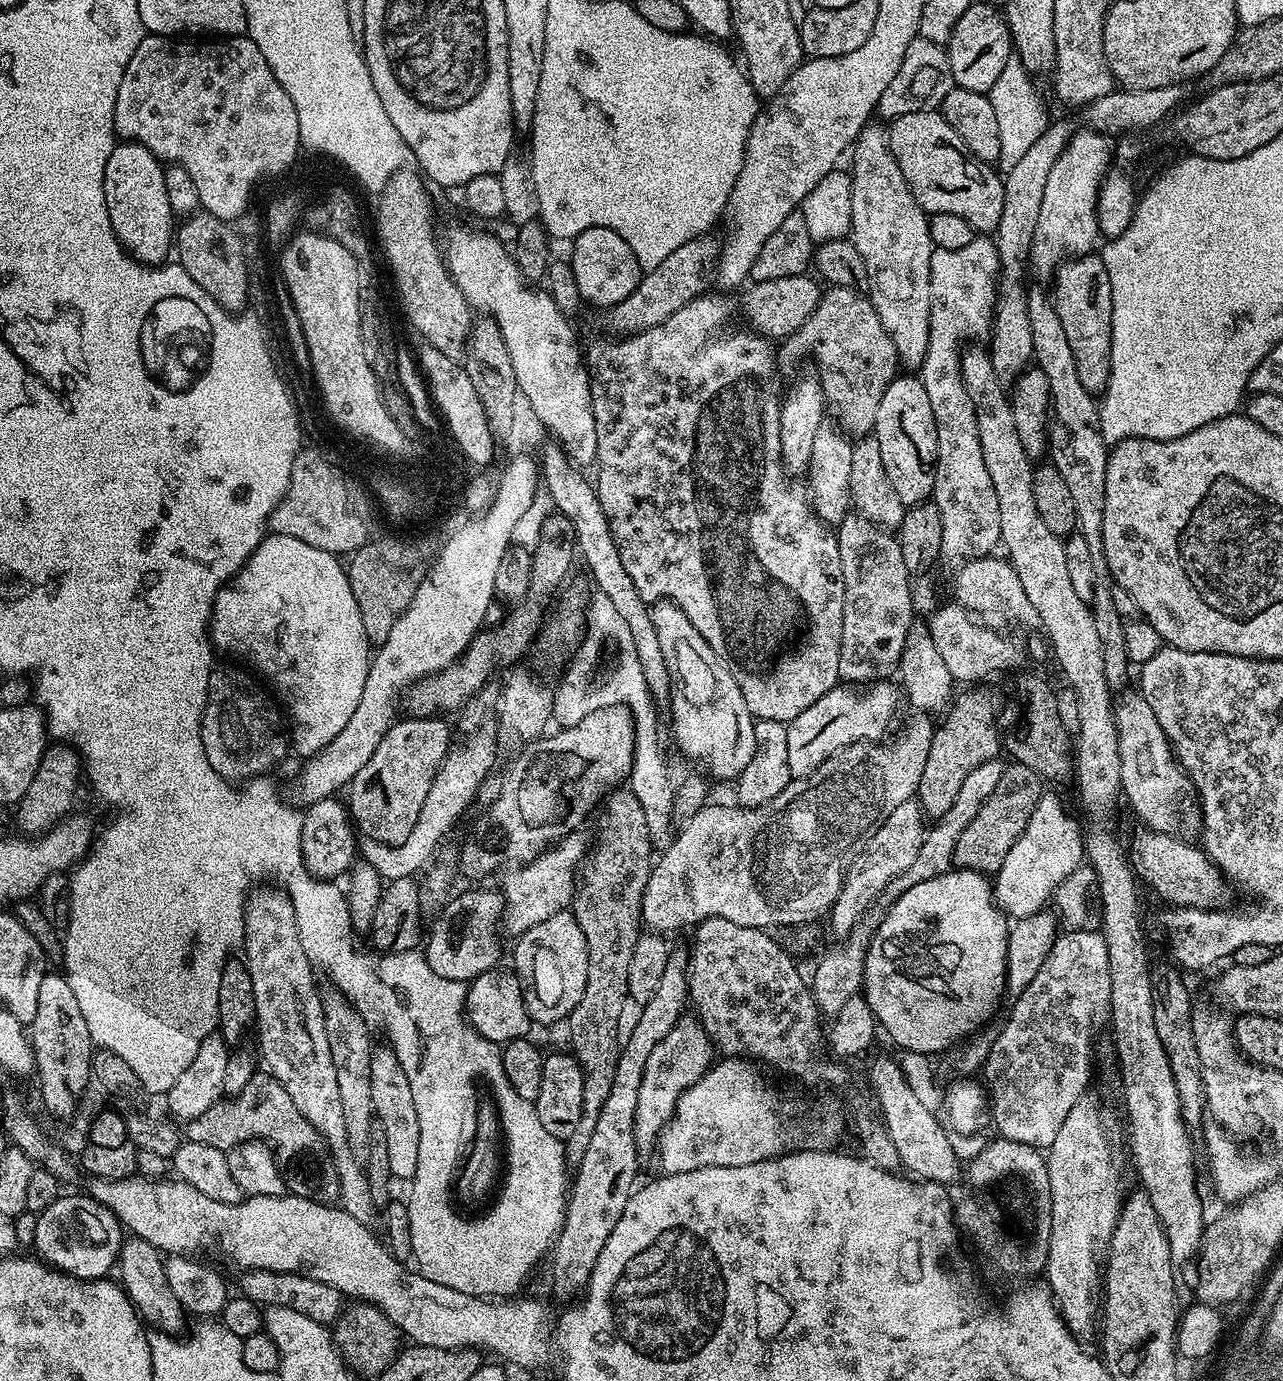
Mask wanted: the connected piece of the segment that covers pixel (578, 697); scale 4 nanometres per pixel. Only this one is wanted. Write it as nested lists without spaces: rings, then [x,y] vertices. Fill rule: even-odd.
[[[603,594],[593,595],[590,607],[586,613],[586,631],[579,648],[571,657],[572,665],[564,676],[564,681],[552,692],[551,719],[557,720],[560,728],[578,726],[582,718],[599,708],[606,708],[611,704],[621,704],[632,712],[636,720],[636,753],[632,763],[630,787],[638,798],[642,810],[646,814],[646,826],[653,838],[660,838],[673,819],[674,782],[668,777],[668,760],[664,757],[664,744],[660,741],[660,720],[656,717],[657,705],[652,699],[650,690],[646,686],[646,674],[642,670],[642,662],[636,657],[632,648],[632,638],[622,614],[614,608],[614,602]],[[613,640],[621,648],[620,661],[616,664],[616,673],[605,682],[601,688],[591,688],[588,685],[588,664],[596,664],[604,652],[604,644]]]

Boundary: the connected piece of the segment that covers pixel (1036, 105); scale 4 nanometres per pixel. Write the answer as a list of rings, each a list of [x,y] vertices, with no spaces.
[[[1013,58],[1006,62],[998,82],[994,82],[994,86],[986,93],[994,106],[994,115],[998,121],[998,135],[1002,137],[998,164],[1004,170],[1013,168],[1025,157],[1030,146],[1038,142],[1038,138],[1047,130],[1050,123],[1048,112],[1044,109],[1044,100],[1032,80],[1035,80],[1033,73],[1024,68],[1019,58]]]

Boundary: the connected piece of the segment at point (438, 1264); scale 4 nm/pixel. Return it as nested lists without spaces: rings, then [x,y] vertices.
[[[397,950],[381,955],[379,959],[380,964],[378,960],[375,965],[376,978],[380,985],[374,993],[376,1008],[384,1015],[384,1032],[389,1040],[387,1043],[398,1058],[402,1070],[406,1070],[406,1078],[410,1082],[410,1094],[414,1097],[414,1111],[418,1114],[418,1166],[410,1181],[412,1193],[409,1194],[408,1205],[406,1205],[412,1256],[414,1261],[416,1260],[415,1267],[426,1278],[430,1278],[430,1282],[442,1282],[442,1286],[450,1286],[450,1290],[462,1290],[462,1294],[485,1298],[511,1297],[519,1293],[516,1291],[523,1286],[524,1279],[535,1270],[536,1263],[543,1256],[545,1259],[549,1255],[556,1236],[564,1224],[564,1206],[566,1193],[570,1188],[570,1176],[569,1173],[564,1173],[566,1161],[561,1137],[546,1131],[546,1126],[538,1122],[535,1103],[522,1098],[522,1094],[518,1094],[518,1090],[510,1086],[510,1078],[506,1078],[506,1070],[502,1070],[501,1049],[472,1029],[468,1017],[464,1015],[464,999],[468,993],[464,982],[439,977],[419,951],[416,953]]]

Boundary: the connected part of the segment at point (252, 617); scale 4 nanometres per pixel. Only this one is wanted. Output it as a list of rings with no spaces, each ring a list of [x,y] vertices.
[[[265,535],[263,542],[252,551],[252,557],[246,561],[240,571],[218,590],[212,600],[212,621],[208,624],[209,637],[217,649],[224,652],[233,652],[240,660],[249,664],[249,669],[257,668],[270,683],[276,687],[275,695],[284,699],[283,707],[286,709],[287,719],[290,721],[290,744],[293,749],[301,752],[301,757],[313,756],[320,752],[338,734],[342,734],[342,726],[350,722],[354,710],[358,710],[358,698],[362,698],[362,686],[366,686],[366,674],[370,663],[370,645],[366,638],[366,626],[362,626],[362,610],[358,610],[358,602],[354,598],[354,590],[348,581],[348,574],[343,563],[339,564],[337,557],[326,550],[318,550],[318,546],[306,546],[306,542],[298,542],[298,538]]]

